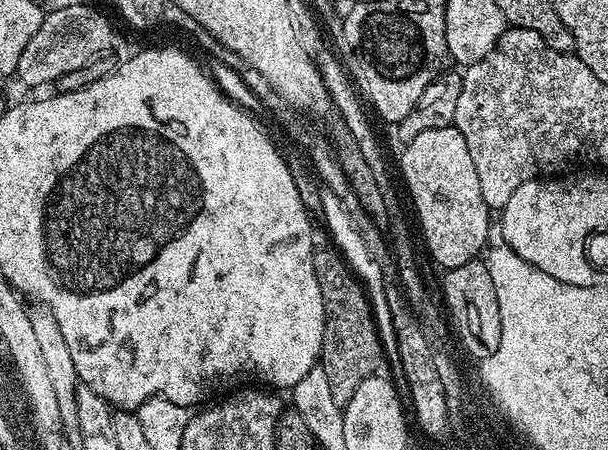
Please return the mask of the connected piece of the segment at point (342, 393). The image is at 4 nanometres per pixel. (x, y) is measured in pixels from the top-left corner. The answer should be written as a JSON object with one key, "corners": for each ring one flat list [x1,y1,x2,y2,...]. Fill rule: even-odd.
{"corners":[[316,249,313,256,313,272,317,272,317,284,321,284,321,296,325,304,325,336,321,365,325,376,329,376,329,389,333,400,340,408,353,400,353,392,376,373,378,366,384,365,383,349,379,343,379,333,375,318,371,315,371,301,358,277,353,275,338,249]]}

